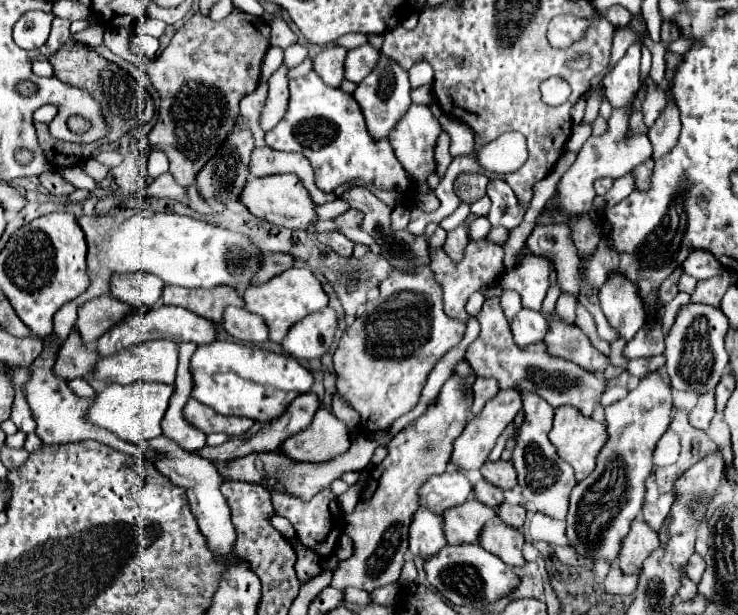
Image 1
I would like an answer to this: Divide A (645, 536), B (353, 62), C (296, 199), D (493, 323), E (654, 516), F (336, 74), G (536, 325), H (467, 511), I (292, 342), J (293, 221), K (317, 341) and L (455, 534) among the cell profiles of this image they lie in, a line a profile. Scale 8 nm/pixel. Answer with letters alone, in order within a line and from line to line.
A
B
C J
D
E
F
G
H L
I K

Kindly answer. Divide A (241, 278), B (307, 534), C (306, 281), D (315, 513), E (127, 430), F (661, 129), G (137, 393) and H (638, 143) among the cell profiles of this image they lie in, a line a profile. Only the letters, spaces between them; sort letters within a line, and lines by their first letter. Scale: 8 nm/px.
A
B D
C
E G
F
H

